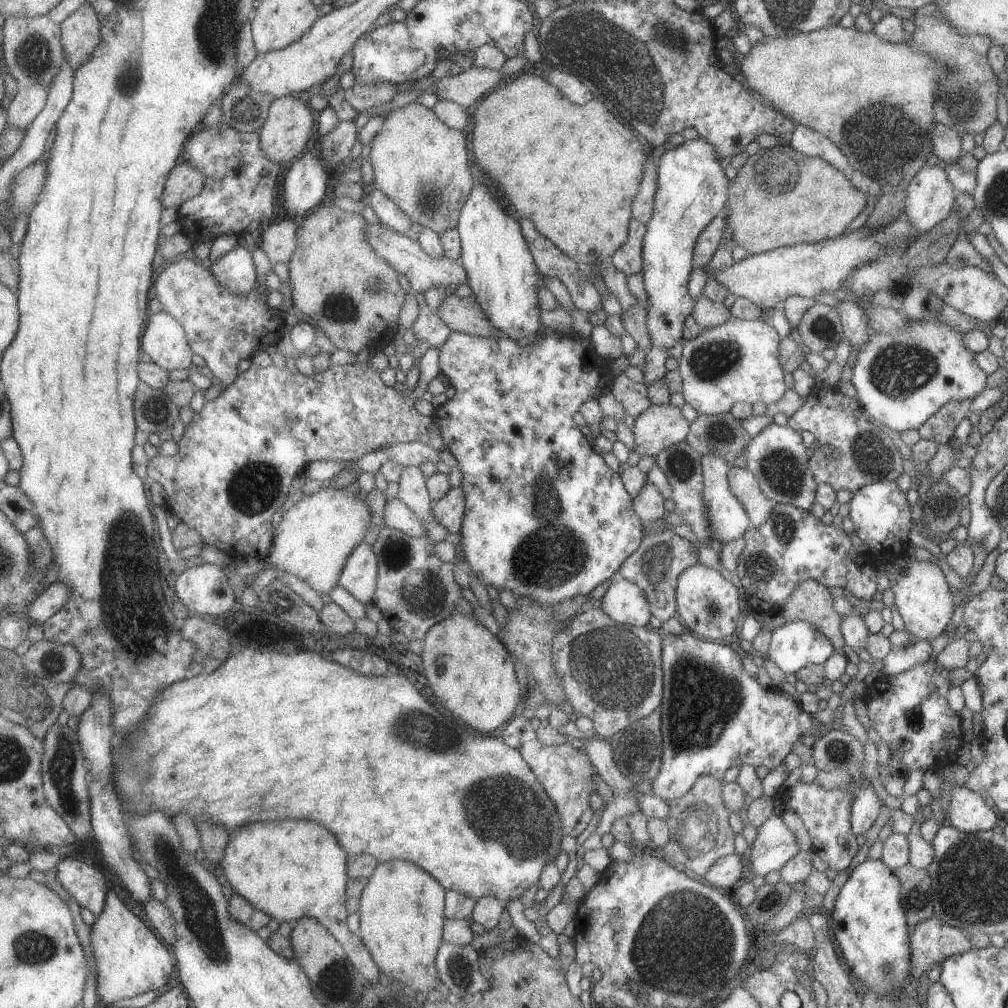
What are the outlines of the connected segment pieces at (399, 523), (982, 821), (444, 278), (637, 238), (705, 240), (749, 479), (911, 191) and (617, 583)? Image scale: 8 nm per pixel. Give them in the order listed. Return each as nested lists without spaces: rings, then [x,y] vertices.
[[[396,496],[388,500],[385,505],[385,525],[406,532],[410,537],[427,537],[428,533],[422,518]]]
[[[960,782],[951,791],[945,814],[949,816],[949,824],[953,828],[967,834],[983,832],[1000,824],[995,819],[993,810],[987,807],[982,797]]]
[[[381,222],[377,224],[367,223],[366,235],[375,252],[406,278],[411,291],[426,293],[433,287],[446,287],[447,285],[458,287],[465,283],[469,285],[468,272],[461,261],[454,261],[447,256],[443,258],[429,256],[419,240],[413,241],[403,233],[393,230],[390,226]]]
[[[631,218],[626,242],[609,258],[612,265],[626,277],[642,270],[642,240],[645,234],[646,225]]]
[[[715,215],[696,236],[694,242],[694,267],[703,268],[718,249],[725,228],[724,216]]]
[[[745,467],[728,468],[726,481],[731,494],[741,503],[750,526],[757,528],[764,523],[773,502],[759,490],[755,477]]]
[[[938,166],[921,168],[908,180],[905,191],[903,215],[919,234],[940,223],[952,210],[952,184]]]
[[[614,577],[600,599],[602,611],[627,626],[643,627],[652,615],[642,589],[621,577]]]

